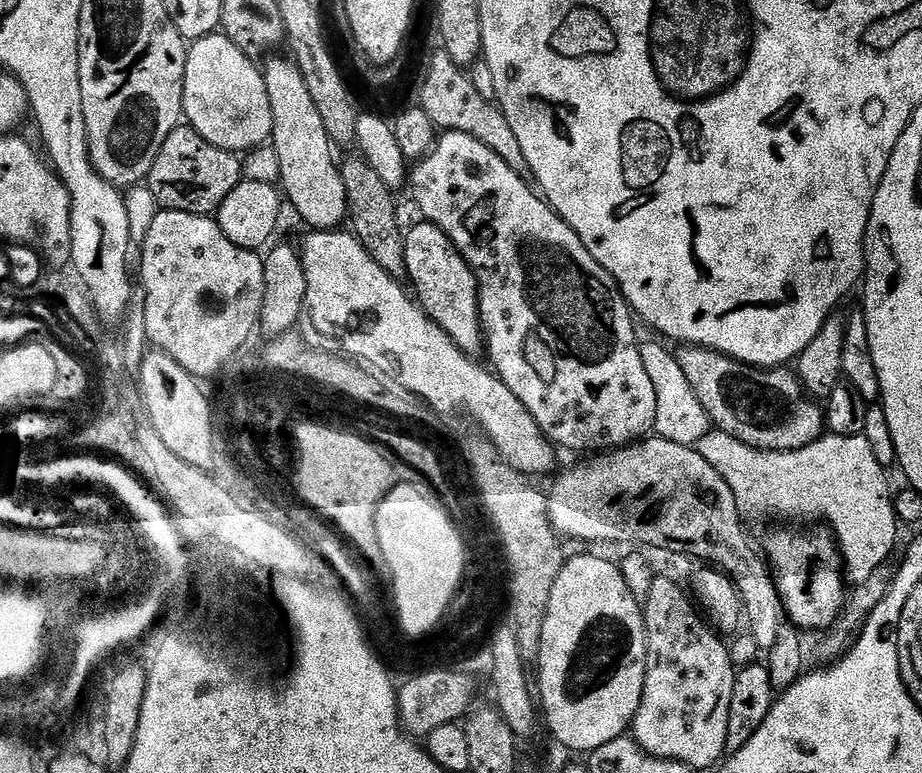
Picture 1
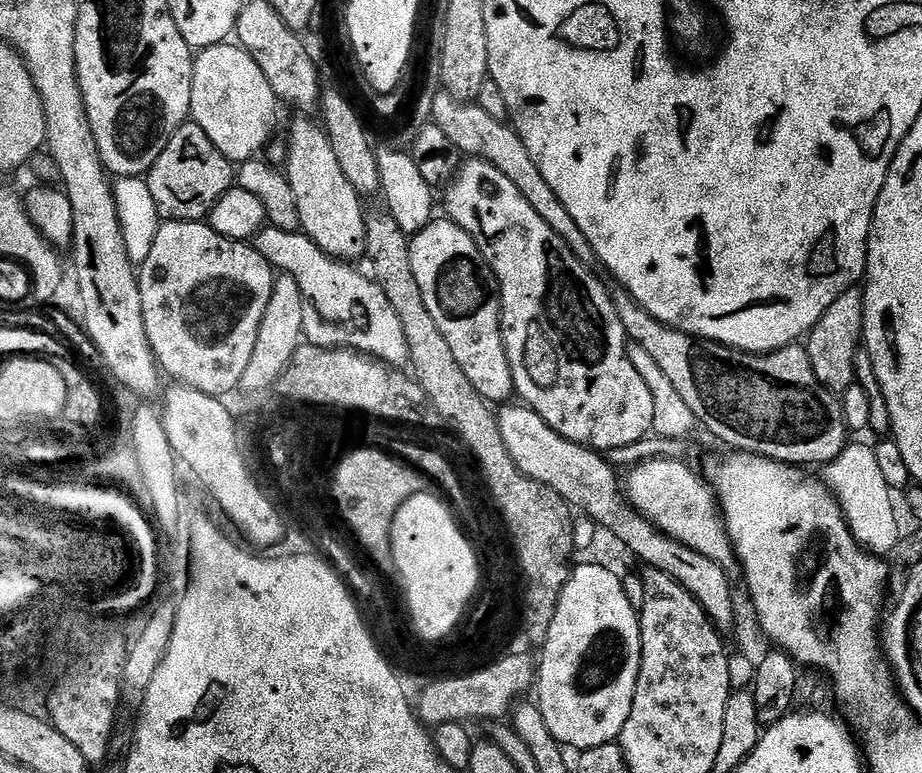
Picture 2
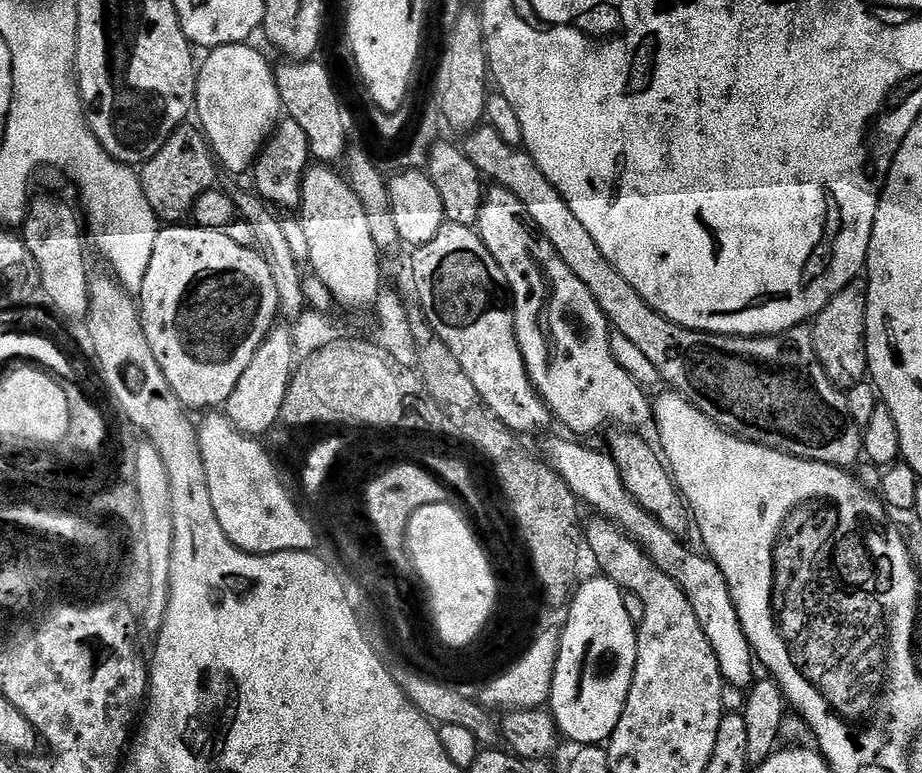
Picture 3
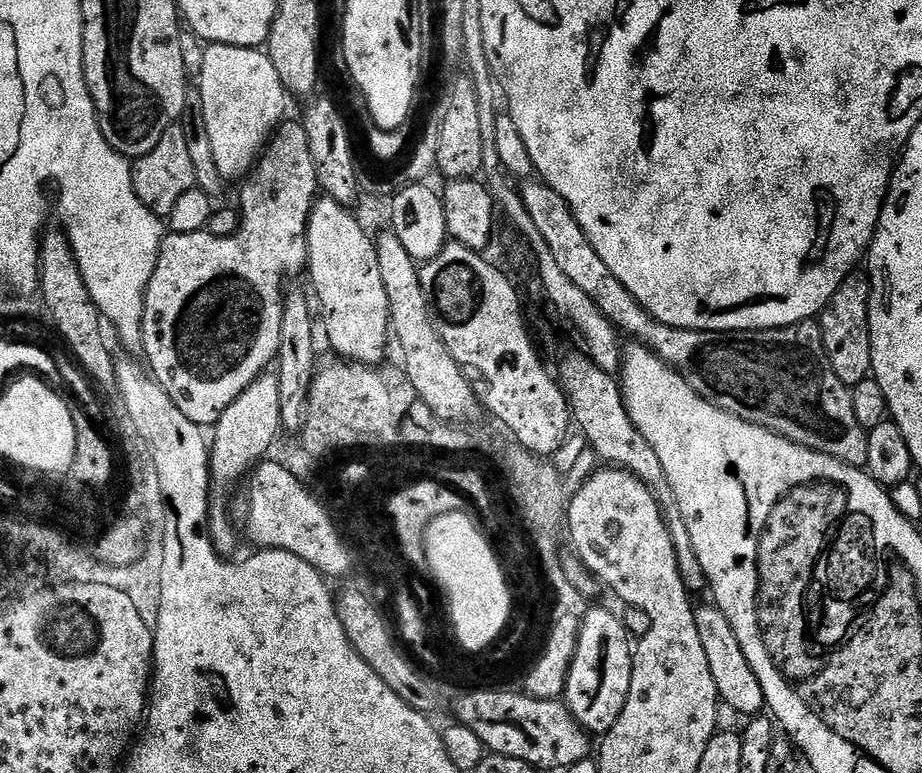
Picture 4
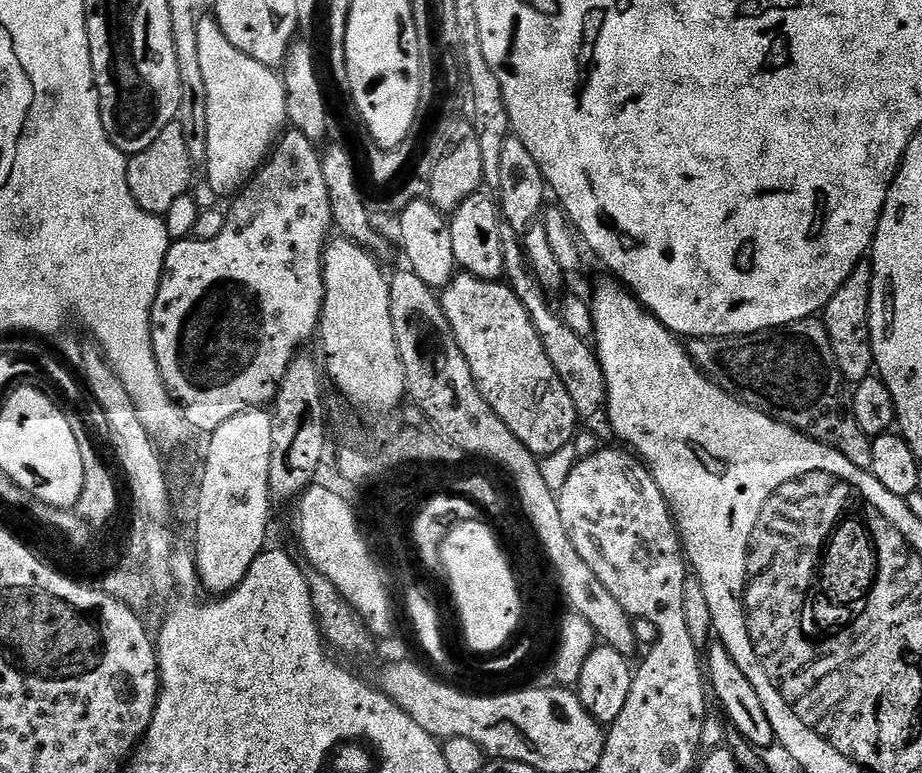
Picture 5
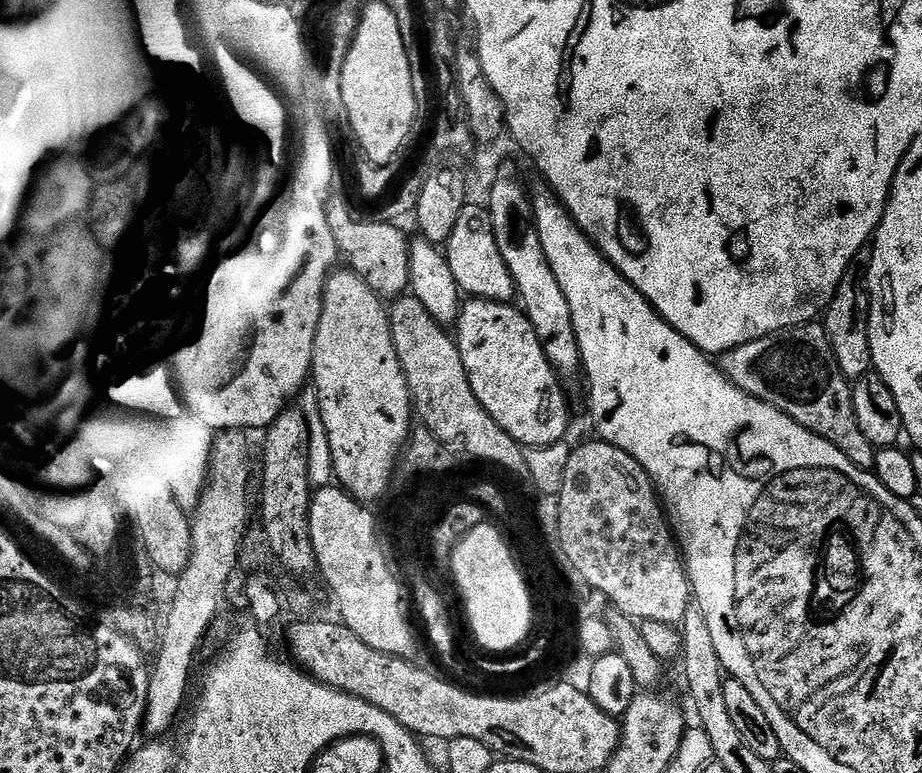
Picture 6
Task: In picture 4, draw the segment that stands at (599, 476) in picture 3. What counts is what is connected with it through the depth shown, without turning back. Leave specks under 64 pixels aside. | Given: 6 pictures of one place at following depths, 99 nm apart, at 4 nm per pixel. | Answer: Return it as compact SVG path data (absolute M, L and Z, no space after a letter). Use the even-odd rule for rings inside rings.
M715 603L699 605L696 608L698 635L706 653L706 663L710 666L710 674L714 678L714 686L718 690L721 701L730 703L741 717L751 718L765 711L762 685L759 684L754 670L750 670L750 662L746 662L746 654L742 654L742 646L738 646L738 638L726 622L726 614L722 614Z

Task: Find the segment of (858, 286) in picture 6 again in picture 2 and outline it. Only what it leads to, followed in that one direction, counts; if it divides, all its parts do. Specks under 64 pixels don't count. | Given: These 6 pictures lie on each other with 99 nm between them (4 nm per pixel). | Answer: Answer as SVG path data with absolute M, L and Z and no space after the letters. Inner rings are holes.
M859 287L846 290L822 314L820 321L813 326L806 337L808 357L814 366L814 374L822 386L842 394L851 384L856 383L856 356L862 350L864 338L864 293Z

